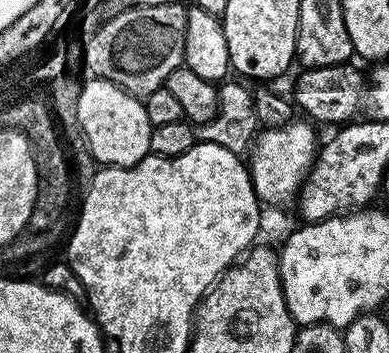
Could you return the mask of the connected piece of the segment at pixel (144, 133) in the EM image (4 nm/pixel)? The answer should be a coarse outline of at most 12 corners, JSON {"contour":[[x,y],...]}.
{"contour":[[88,78],[79,128],[96,164],[132,167],[151,149],[142,98]]}

